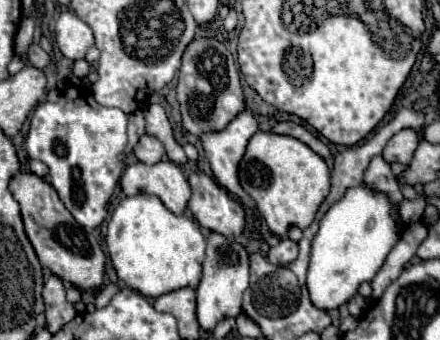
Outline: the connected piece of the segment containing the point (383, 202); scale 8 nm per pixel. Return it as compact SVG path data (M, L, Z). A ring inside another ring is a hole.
M366 185L352 187L346 195L334 203L324 219L320 231L312 241L312 257L306 277L306 287L314 307L330 311L344 305L360 287L362 281L370 281L382 267L386 255L398 241L396 223L398 215L392 215L392 205L386 195L374 193Z

